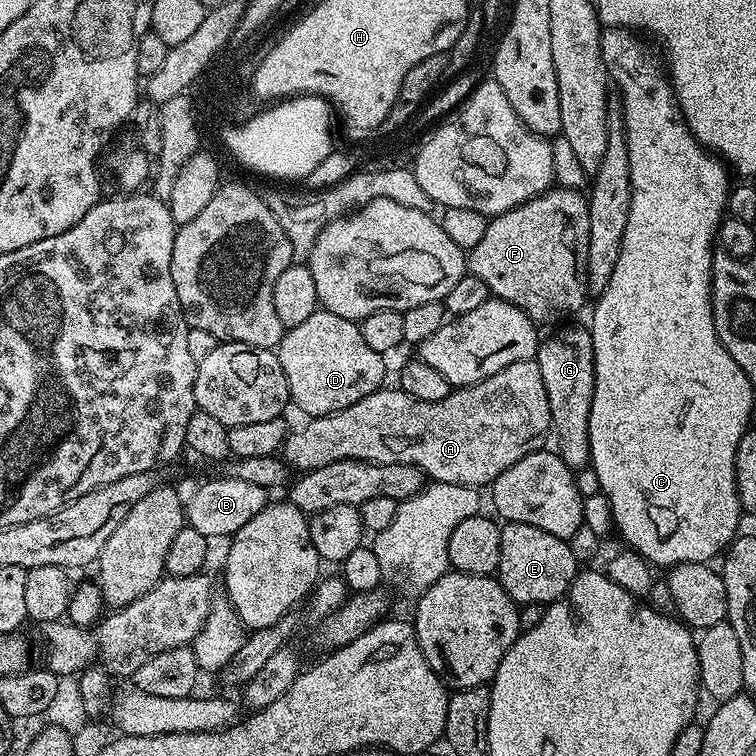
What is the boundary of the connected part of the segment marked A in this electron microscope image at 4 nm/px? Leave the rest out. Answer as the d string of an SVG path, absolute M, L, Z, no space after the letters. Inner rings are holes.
M535 359L514 362L477 384L453 387L452 393L438 402L422 402L395 387L388 387L381 387L340 412L311 417L305 428L297 432L295 429L282 449L282 459L288 463L289 469L305 473L339 460L368 460L371 464L414 466L437 484L450 482L479 489L480 484L491 485L502 470L510 470L518 458L541 451L545 447L544 435L547 432L549 435L552 428L549 399Z

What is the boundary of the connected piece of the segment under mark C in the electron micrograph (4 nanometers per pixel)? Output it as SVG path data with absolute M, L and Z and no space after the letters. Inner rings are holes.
M648 124L648 128L632 128L632 144L628 148L632 163L632 205L626 222L626 234L622 234L622 254L618 254L618 262L614 265L614 274L610 274L606 290L602 290L595 297L596 309L592 312L590 331L593 338L596 385L593 405L590 406L588 432L590 467L598 476L601 493L608 499L615 535L620 535L625 540L624 544L650 565L661 564L661 569L667 570L678 564L703 564L708 558L704 556L719 557L722 550L727 549L738 535L736 527L740 524L742 509L736 494L734 458L742 434L750 428L748 419L752 416L754 386L746 378L742 366L738 366L738 362L734 362L734 358L730 358L728 351L720 344L712 317L712 258L714 241L728 206L729 169L723 159L713 159L706 151L705 145L698 143L688 128L672 128L672 144L668 144L668 148L660 148L660 144L656 144L656 132L664 132L664 136L668 136L668 128L660 128L660 124ZM648 128L652 128L652 136L644 136Z

